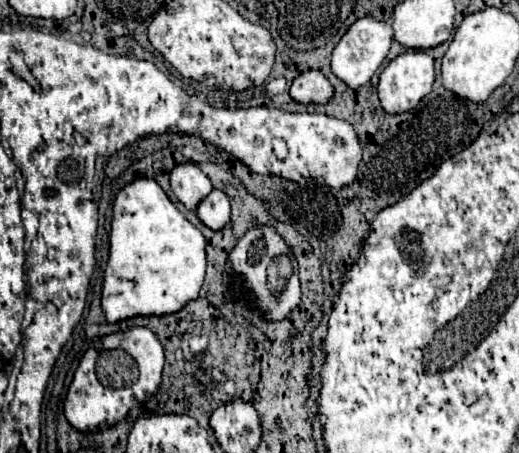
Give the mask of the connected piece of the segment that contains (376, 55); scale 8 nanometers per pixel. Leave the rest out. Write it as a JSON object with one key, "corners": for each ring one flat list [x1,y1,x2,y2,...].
{"corners":[[372,16,358,18,332,52,332,72,350,88,360,88,368,84,374,72,380,68,390,50,390,44,392,44,392,24,388,20,376,20]]}

